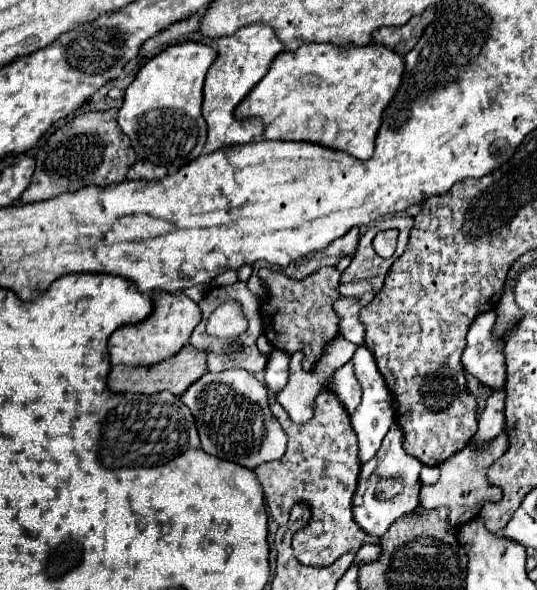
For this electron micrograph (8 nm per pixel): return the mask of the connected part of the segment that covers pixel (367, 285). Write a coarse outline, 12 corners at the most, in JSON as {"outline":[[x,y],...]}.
{"outline":[[402,216],[400,244],[392,258],[372,248],[378,224],[364,232],[338,292],[362,296],[380,290],[390,266],[406,250],[412,218]]}

